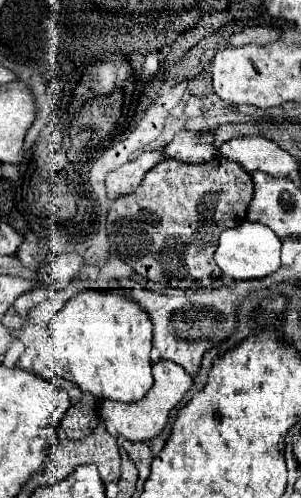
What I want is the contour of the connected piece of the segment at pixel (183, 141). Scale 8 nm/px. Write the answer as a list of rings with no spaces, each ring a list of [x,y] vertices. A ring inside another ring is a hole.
[[[179,131],[173,141],[165,147],[165,157],[173,157],[187,163],[210,161],[219,155],[218,149],[212,145],[209,131],[198,134],[195,131]]]

